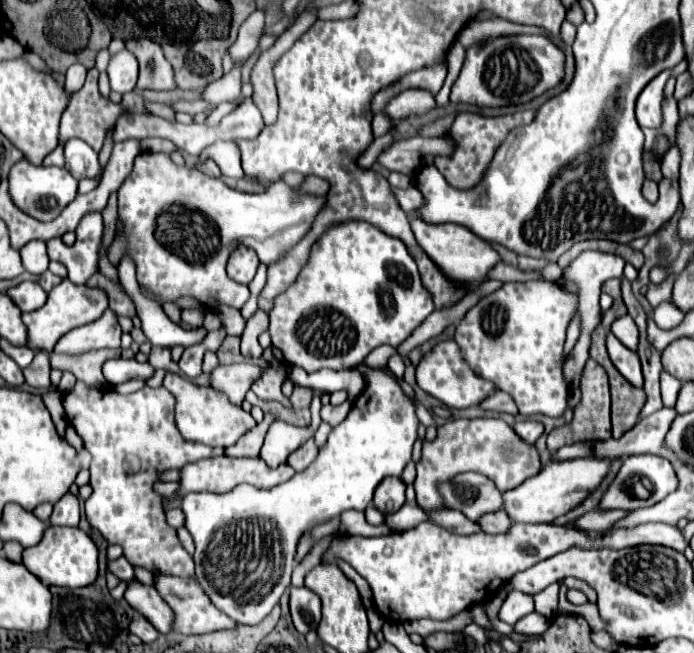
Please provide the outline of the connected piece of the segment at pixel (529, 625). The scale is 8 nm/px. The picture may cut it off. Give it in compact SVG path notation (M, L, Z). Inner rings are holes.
M530 612L530 614L526 614L524 618L520 618L514 624L514 632L528 634L528 636L536 636L536 634L546 632L548 626L550 626L550 622L548 622L546 616L540 616L538 612Z

